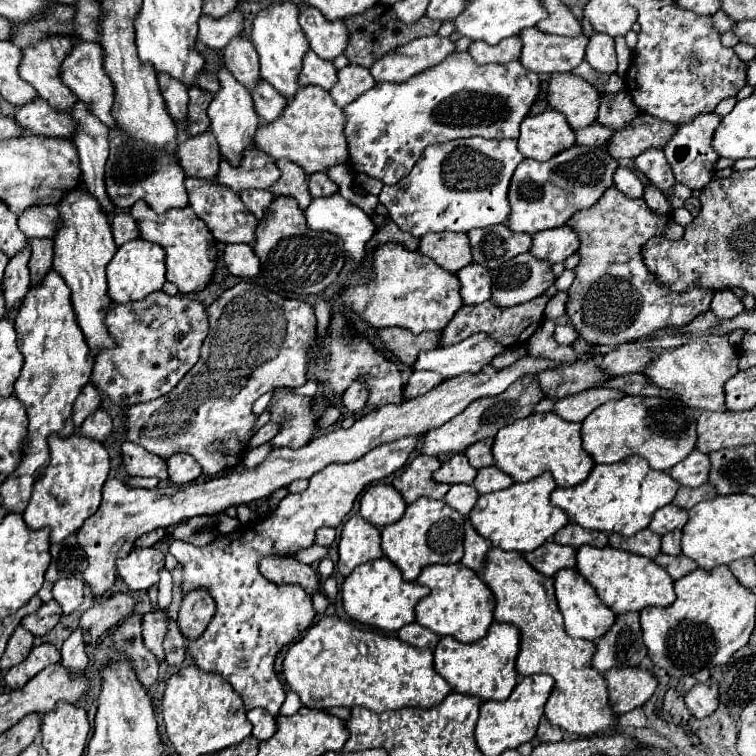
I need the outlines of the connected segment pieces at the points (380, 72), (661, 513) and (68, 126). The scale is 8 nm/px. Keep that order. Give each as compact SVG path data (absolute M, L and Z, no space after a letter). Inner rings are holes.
M438 35L420 37L410 41L408 45L394 49L394 53L386 53L386 57L378 59L370 67L370 73L378 83L382 81L404 83L410 77L438 65L454 51L456 51L456 43L452 39Z
M666 505L654 513L650 529L658 535L664 535L674 529L682 529L686 521L688 521L688 513L684 509L678 509L676 505Z
M40 97L28 105L18 107L14 119L30 131L30 135L44 135L44 137L60 137L70 139L76 131L76 121L70 113L58 113L50 109L46 101Z

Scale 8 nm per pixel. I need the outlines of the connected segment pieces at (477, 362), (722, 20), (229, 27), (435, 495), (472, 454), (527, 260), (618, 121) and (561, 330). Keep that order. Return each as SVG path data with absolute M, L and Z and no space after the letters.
M486 333L472 335L458 345L438 347L432 351L422 351L414 365L414 371L436 371L448 379L458 377L460 373L480 373L484 365L504 353L506 347L494 341Z
M718 11L718 13L714 15L714 25L716 25L718 31L726 33L726 31L732 31L732 27L736 25L736 21L732 21L724 11Z
M238 9L222 19L202 15L198 41L206 43L210 49L224 49L234 37L242 35L242 31L244 31L244 13Z
M418 455L396 479L394 479L394 487L402 493L404 501L410 505L420 497L428 497L428 499L444 499L446 491L450 489L450 485L446 483L438 483L434 481L432 473L440 467L440 459L438 457L428 457L428 455Z
M486 439L486 441L478 441L474 445L470 445L464 453L470 461L470 465L474 469L482 469L482 467L490 467L494 465L494 457L492 457L492 443L494 439Z
M522 253L492 271L492 301L502 307L526 303L542 295L554 281L556 277L550 261L540 261L532 253Z
M622 91L622 93L606 93L602 95L600 99L600 111L598 111L598 123L612 129L612 131L618 131L622 129L624 125L628 125L634 117L638 117L638 107L634 105L630 93Z
M558 325L554 331L554 339L562 345L572 345L578 339L578 331L572 325Z

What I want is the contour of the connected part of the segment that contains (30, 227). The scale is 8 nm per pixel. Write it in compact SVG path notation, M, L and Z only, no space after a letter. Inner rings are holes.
M42 205L28 209L18 217L18 225L26 237L54 237L60 213L56 207Z

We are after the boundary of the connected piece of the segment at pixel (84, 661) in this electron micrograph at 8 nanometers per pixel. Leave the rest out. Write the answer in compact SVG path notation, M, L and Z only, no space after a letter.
M76 629L66 641L64 641L64 647L62 647L62 667L70 669L70 675L72 677L78 677L86 671L88 667L88 655L86 655L86 645L82 641L82 631Z

